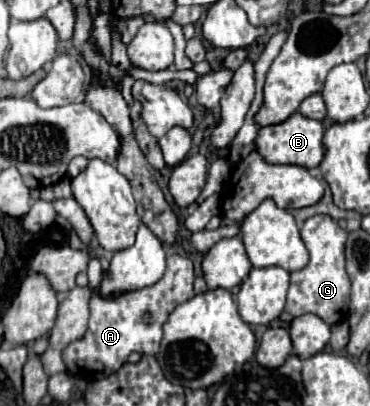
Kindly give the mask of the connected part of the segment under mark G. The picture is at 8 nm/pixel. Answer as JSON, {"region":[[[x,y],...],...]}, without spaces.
{"region":[[[317,214],[305,220],[301,226],[301,238],[311,254],[309,264],[291,274],[291,288],[287,294],[287,306],[285,310],[293,316],[301,316],[307,312],[313,312],[321,316],[327,324],[337,324],[347,316],[347,304],[349,304],[349,276],[345,272],[345,242],[347,242],[347,230],[341,228],[331,216]]]}

